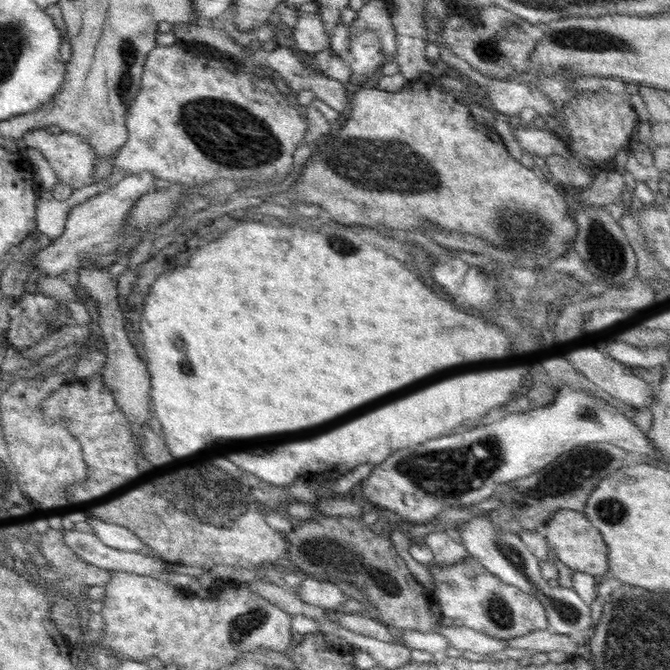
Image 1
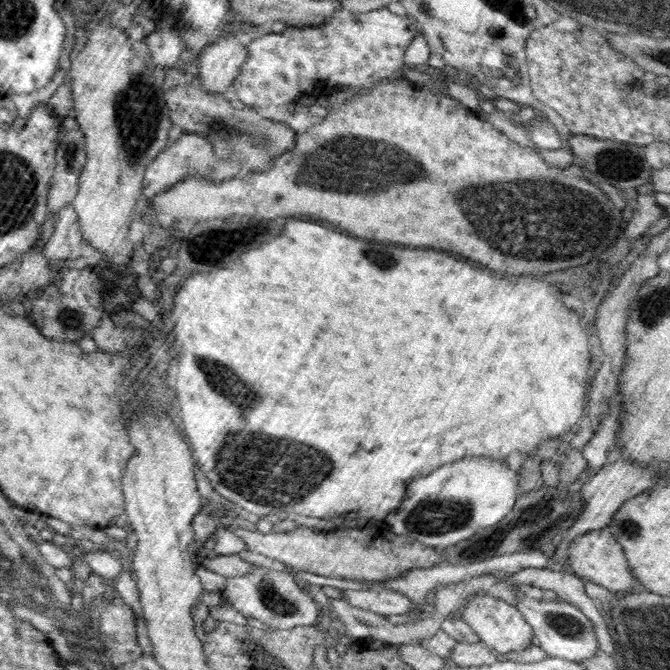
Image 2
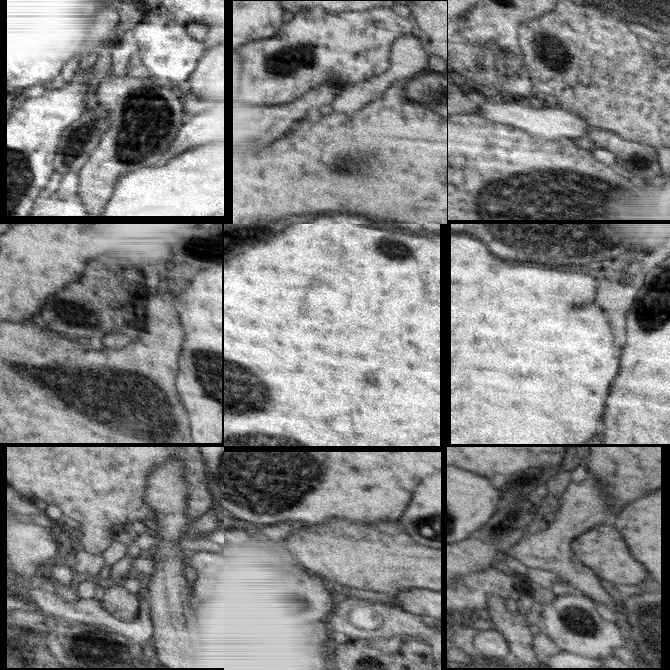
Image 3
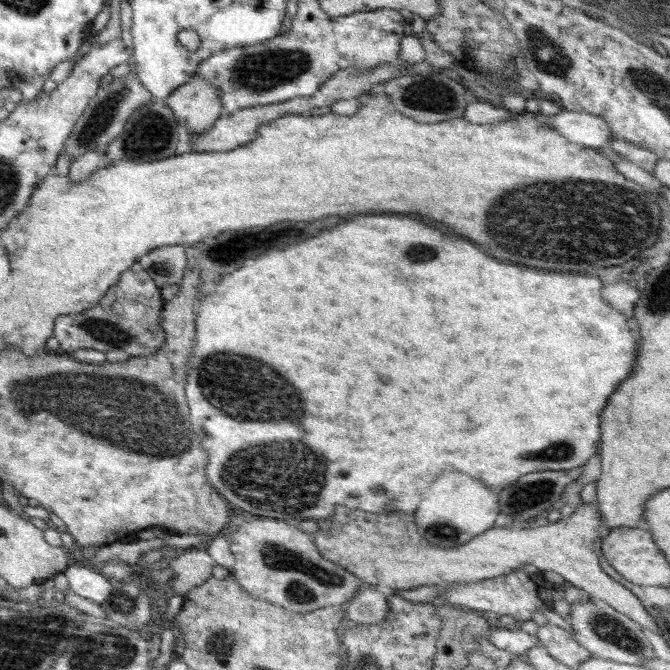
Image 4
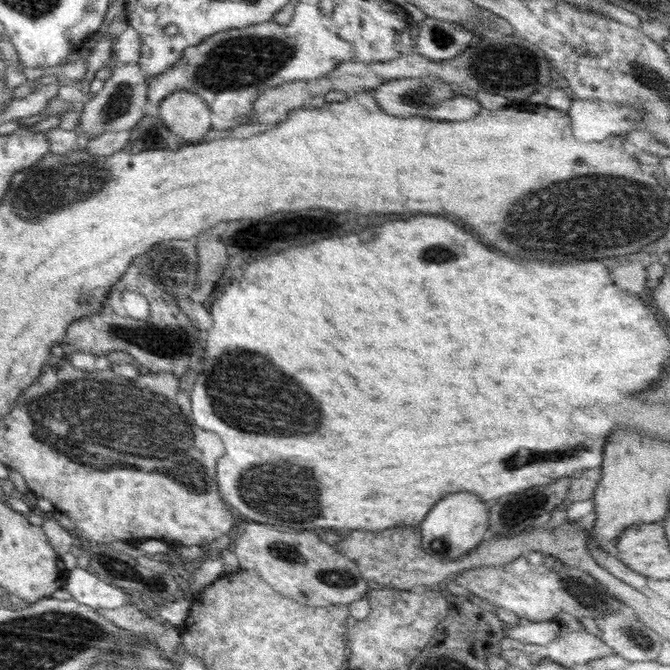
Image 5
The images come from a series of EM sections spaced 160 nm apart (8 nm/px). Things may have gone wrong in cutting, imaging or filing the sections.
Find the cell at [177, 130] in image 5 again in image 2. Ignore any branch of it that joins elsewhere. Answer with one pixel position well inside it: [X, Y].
[221, 61]

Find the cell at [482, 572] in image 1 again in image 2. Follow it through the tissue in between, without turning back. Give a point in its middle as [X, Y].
[501, 627]

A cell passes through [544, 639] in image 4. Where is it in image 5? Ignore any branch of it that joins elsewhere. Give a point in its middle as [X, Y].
[571, 650]

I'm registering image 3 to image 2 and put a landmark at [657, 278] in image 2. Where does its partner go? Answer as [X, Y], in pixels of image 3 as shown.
[665, 275]

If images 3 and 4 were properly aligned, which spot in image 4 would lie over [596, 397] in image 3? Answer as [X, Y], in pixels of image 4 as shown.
[599, 394]

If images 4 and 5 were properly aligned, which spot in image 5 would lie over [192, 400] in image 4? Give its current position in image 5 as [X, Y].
[194, 403]

